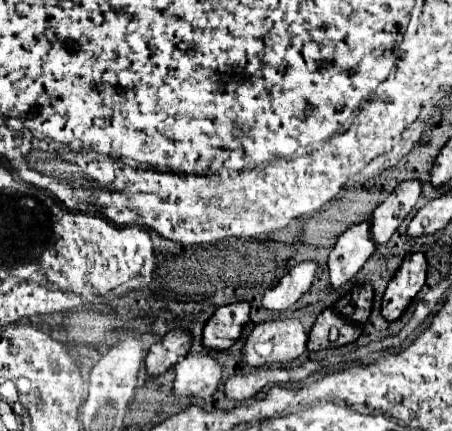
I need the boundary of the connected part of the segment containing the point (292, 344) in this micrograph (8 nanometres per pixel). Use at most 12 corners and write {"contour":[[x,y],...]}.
{"contour":[[299,320],[253,328],[241,350],[245,366],[293,362],[307,350]]}

